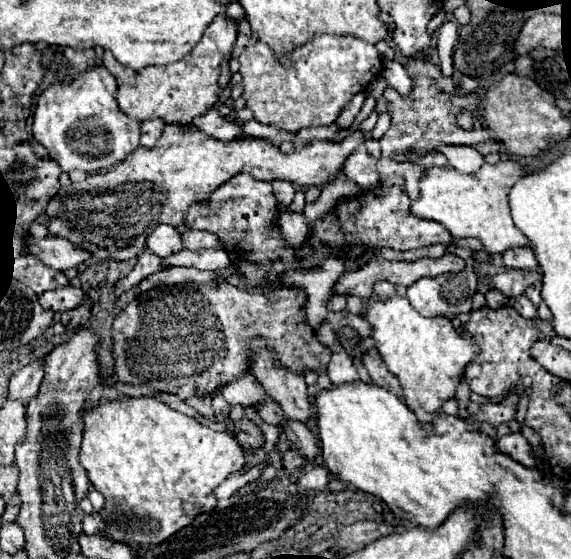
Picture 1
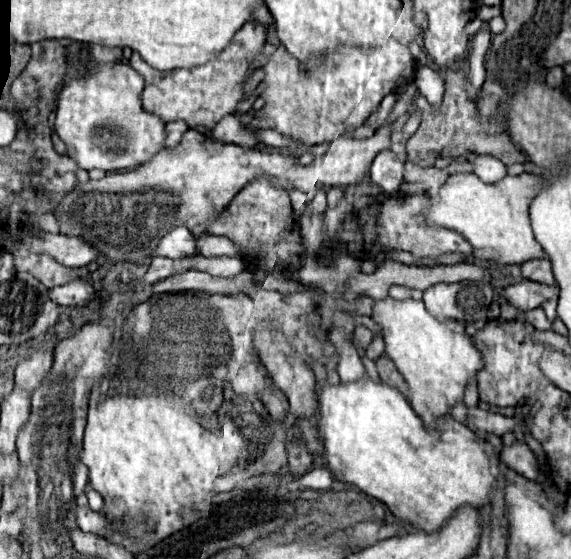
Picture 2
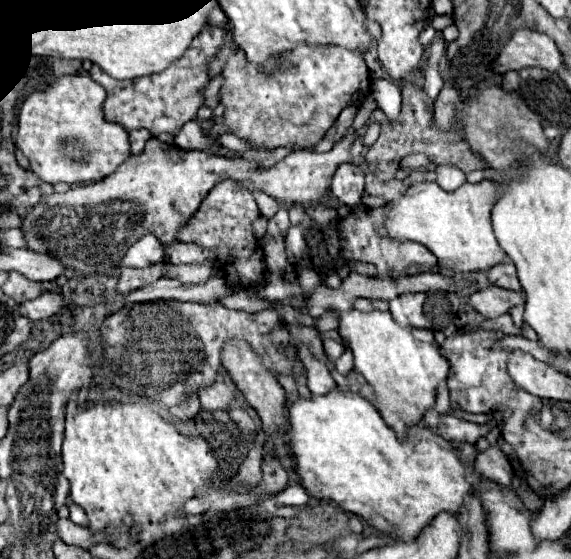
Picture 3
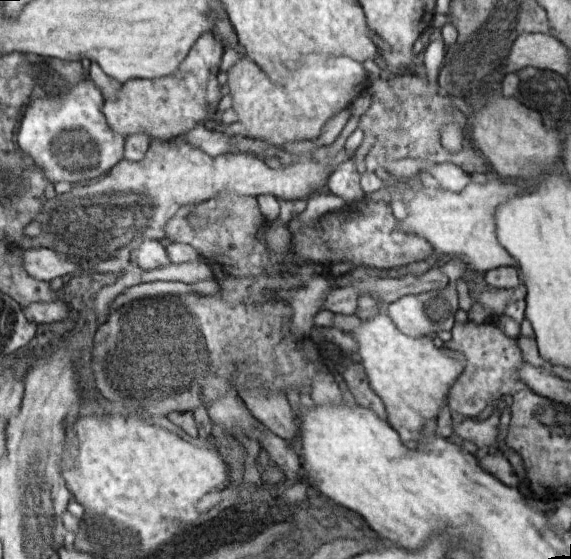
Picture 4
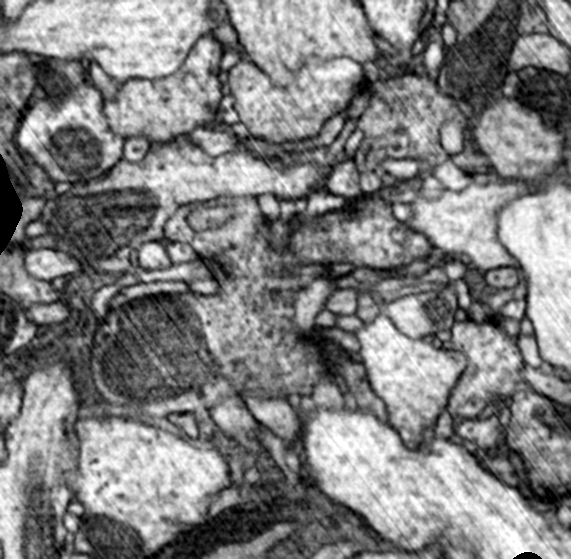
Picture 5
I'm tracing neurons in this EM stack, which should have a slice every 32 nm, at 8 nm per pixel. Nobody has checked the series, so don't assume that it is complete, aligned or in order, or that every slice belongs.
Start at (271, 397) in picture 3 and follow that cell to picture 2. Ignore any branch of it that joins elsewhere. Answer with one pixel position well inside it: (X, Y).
(294, 377)

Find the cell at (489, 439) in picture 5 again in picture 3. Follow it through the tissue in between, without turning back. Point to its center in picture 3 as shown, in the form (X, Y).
(452, 429)

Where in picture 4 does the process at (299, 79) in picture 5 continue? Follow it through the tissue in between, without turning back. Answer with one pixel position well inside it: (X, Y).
(319, 87)

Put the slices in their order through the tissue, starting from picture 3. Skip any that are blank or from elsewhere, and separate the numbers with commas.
3, 2, 1, 4, 5

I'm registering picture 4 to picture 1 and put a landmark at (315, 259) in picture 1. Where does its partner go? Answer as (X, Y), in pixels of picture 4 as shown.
(298, 274)

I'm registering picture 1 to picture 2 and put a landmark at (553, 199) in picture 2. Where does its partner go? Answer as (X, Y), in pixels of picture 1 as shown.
(530, 185)

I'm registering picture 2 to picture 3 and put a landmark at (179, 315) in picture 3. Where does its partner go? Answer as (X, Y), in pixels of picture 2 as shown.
(207, 307)

